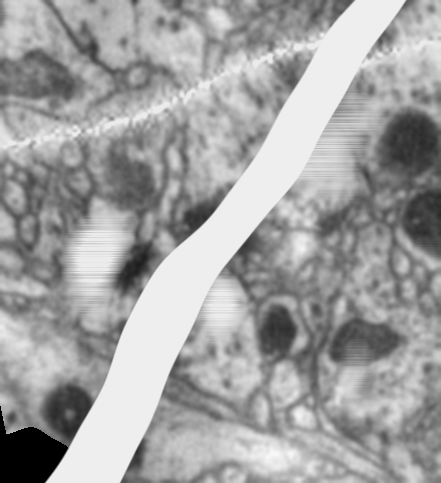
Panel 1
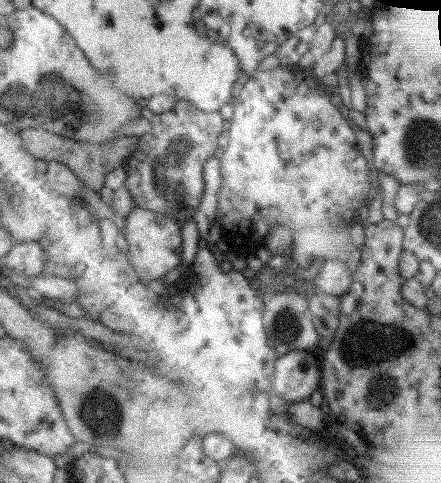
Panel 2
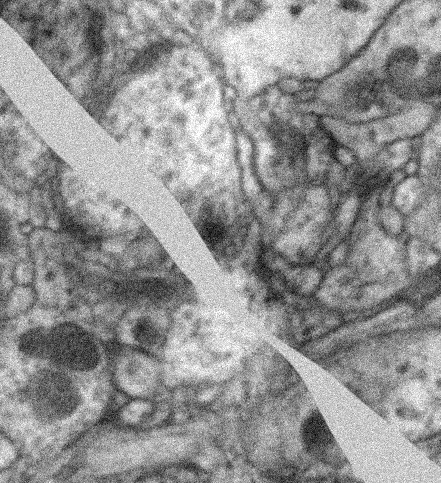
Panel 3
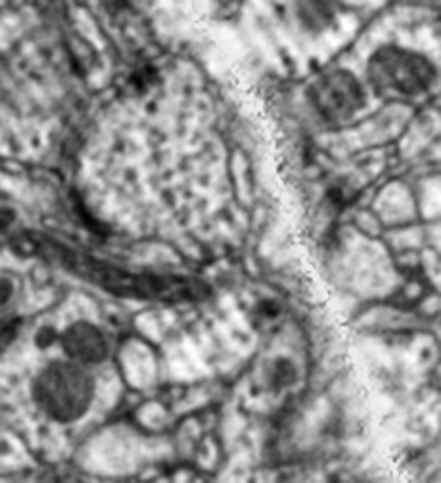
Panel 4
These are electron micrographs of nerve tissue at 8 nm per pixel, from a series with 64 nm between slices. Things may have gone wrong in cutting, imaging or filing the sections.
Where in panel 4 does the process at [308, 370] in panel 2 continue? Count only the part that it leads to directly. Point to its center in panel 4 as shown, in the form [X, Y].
[138, 360]

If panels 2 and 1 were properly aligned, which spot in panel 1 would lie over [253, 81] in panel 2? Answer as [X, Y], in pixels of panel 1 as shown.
[230, 56]

